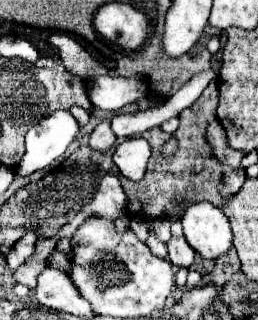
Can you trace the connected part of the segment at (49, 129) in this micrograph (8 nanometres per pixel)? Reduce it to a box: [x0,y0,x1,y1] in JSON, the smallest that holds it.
[16,110,78,178]

